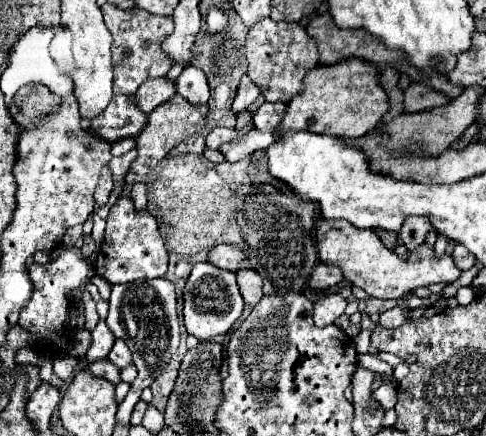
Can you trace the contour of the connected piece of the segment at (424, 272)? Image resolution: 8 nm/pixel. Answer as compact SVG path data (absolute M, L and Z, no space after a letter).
M317 220L317 254L319 262L335 264L341 268L343 276L353 284L363 288L369 296L375 298L403 298L411 294L415 288L431 286L439 282L455 282L461 274L457 270L455 260L449 254L435 254L435 248L421 244L417 250L409 252L407 258L399 258L393 250L385 248L377 238L375 230L359 230L353 224L345 224L343 220Z

